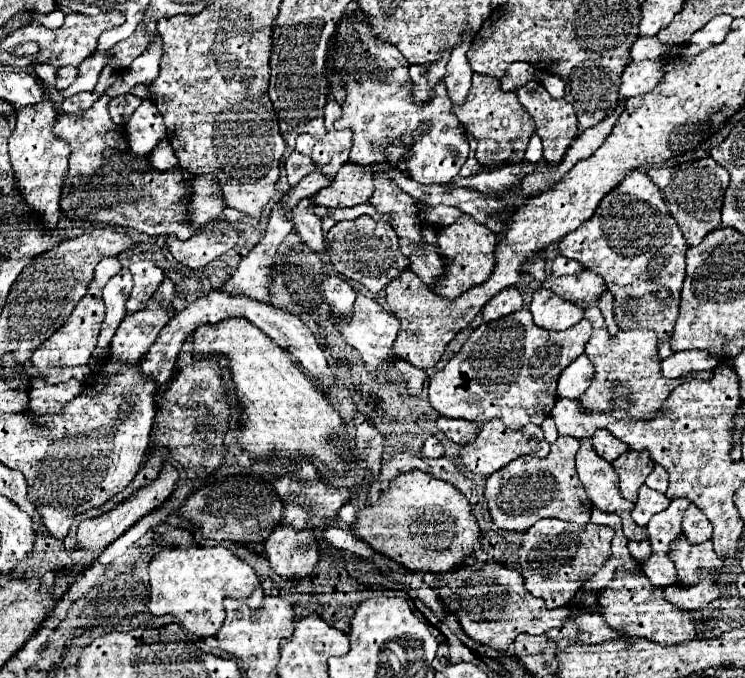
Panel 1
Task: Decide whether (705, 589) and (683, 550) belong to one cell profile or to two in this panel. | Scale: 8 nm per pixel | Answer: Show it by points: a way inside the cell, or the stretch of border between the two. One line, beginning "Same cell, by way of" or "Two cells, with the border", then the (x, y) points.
Two cells, with the border (676, 585), (678, 586), (678, 588), (689, 588), (690, 586), (695, 586), (703, 575)

